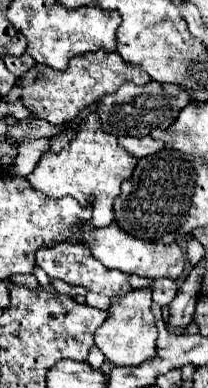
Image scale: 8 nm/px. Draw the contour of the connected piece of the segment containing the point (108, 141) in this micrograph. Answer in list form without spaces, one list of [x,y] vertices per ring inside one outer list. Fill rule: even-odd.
[[[90,111],[88,117],[78,127],[76,137],[68,147],[64,147],[58,153],[44,153],[38,167],[34,169],[34,175],[30,177],[30,183],[34,189],[46,189],[48,195],[72,195],[78,199],[78,203],[86,205],[86,197],[94,195],[94,227],[108,227],[114,221],[112,205],[116,195],[120,195],[120,183],[132,177],[132,171],[136,167],[138,159],[130,155],[126,149],[118,145],[118,139],[112,133],[106,133],[100,125],[98,113]]]

